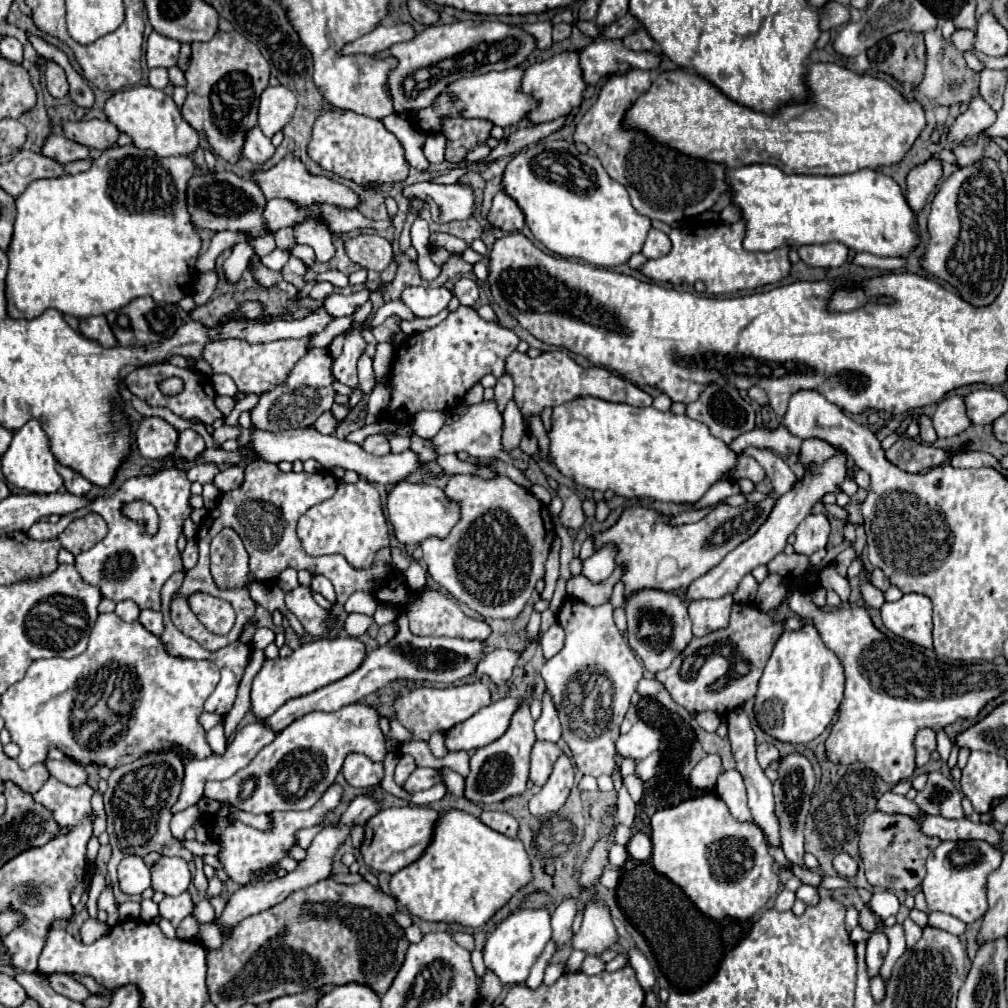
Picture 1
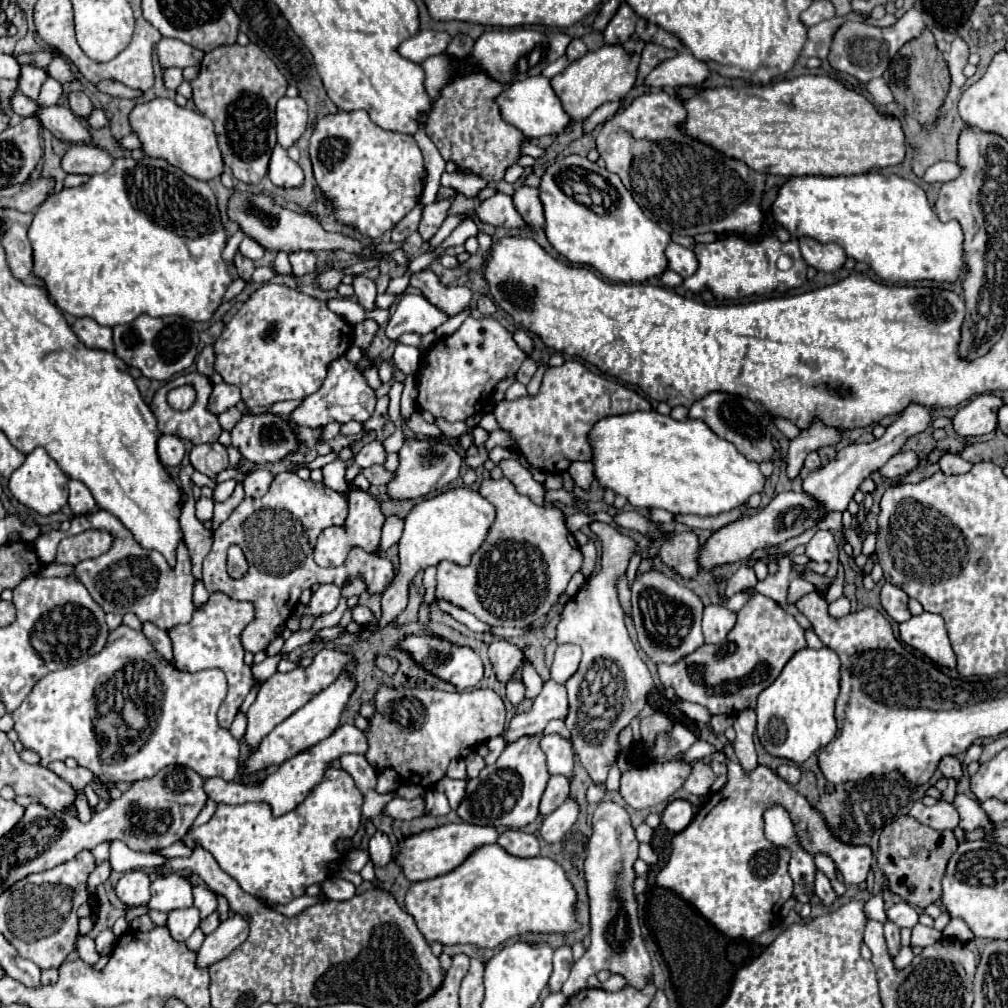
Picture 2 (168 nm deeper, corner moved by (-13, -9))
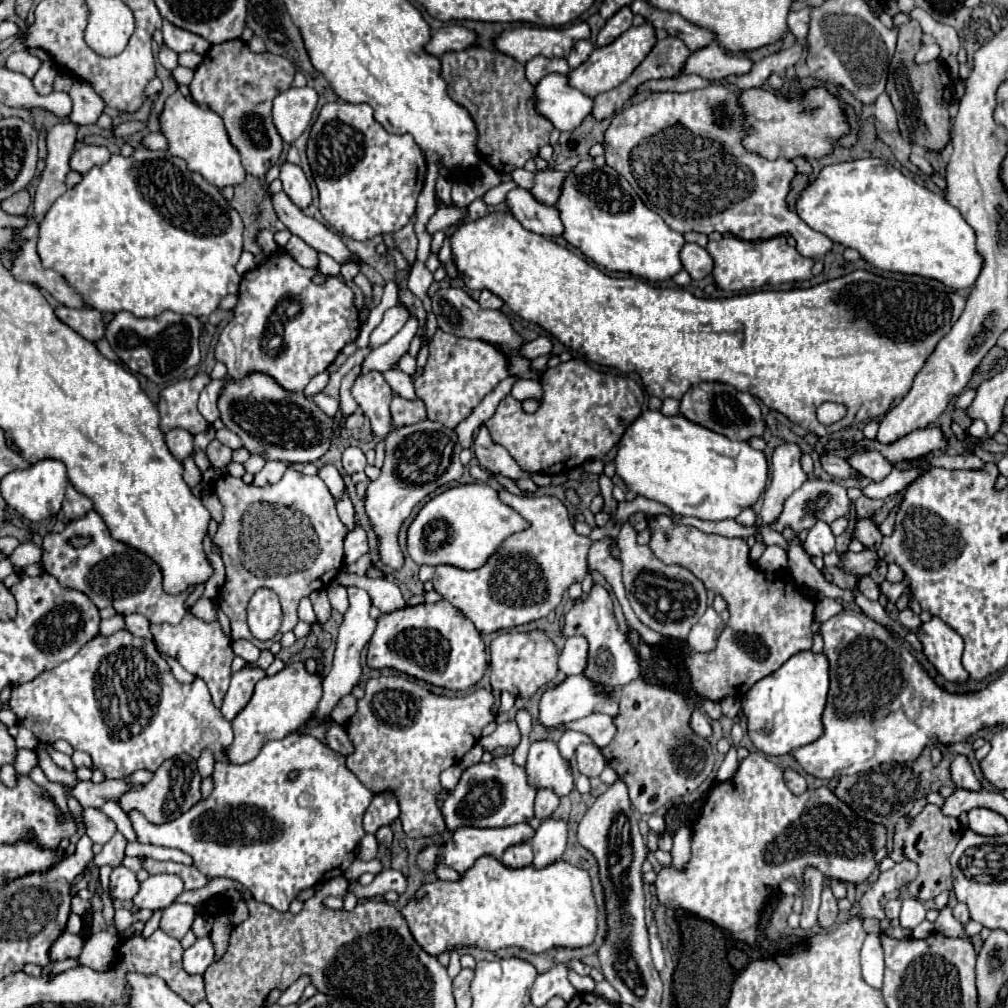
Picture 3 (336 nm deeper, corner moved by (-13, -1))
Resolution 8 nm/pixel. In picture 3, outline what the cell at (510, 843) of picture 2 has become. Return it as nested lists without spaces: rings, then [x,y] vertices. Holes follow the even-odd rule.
[[[525,841],[525,843],[519,843],[519,845],[509,847],[509,849],[503,853],[501,861],[503,861],[503,865],[507,865],[509,869],[519,869],[519,867],[531,865],[531,861],[533,861],[531,843]]]

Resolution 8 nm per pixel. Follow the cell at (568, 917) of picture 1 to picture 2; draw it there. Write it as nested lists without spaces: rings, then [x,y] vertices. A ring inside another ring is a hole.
[[[561,945],[555,949],[555,957],[553,957],[553,973],[549,979],[549,987],[551,991],[561,991],[561,985],[567,981],[569,977],[569,969],[573,965],[573,955],[571,955],[571,945]]]

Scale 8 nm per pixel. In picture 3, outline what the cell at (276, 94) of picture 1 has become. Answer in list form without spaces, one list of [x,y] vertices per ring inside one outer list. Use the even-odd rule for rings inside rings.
[[[291,87],[273,101],[273,123],[285,143],[293,143],[311,121],[317,107],[317,91],[313,87]]]

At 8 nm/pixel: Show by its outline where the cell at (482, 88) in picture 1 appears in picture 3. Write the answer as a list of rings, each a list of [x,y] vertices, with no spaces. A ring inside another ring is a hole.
[[[549,73],[535,87],[537,113],[547,117],[555,129],[573,131],[593,111],[593,99],[569,85],[567,75]]]

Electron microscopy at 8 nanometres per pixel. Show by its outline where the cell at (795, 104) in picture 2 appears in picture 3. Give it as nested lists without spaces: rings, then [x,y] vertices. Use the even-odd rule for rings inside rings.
[[[825,87],[811,89],[807,97],[801,97],[797,93],[777,97],[773,91],[749,89],[741,93],[741,105],[747,113],[747,125],[749,125],[745,147],[749,151],[757,151],[767,159],[777,159],[777,157],[795,159],[797,155],[815,159],[829,155],[835,141],[849,131],[839,101],[831,93],[827,93]]]

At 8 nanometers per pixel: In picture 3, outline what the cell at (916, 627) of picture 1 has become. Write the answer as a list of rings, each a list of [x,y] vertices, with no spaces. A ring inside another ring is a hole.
[[[933,617],[929,623],[921,625],[919,639],[923,643],[923,653],[941,677],[951,683],[965,683],[969,679],[969,673],[961,663],[963,639],[959,633],[955,633],[939,617]]]

